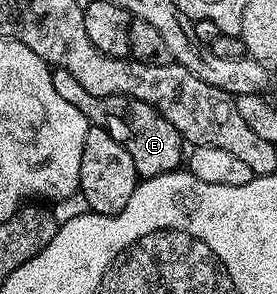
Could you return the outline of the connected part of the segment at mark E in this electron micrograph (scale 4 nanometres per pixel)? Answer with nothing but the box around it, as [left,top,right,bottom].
[51,69,185,177]

